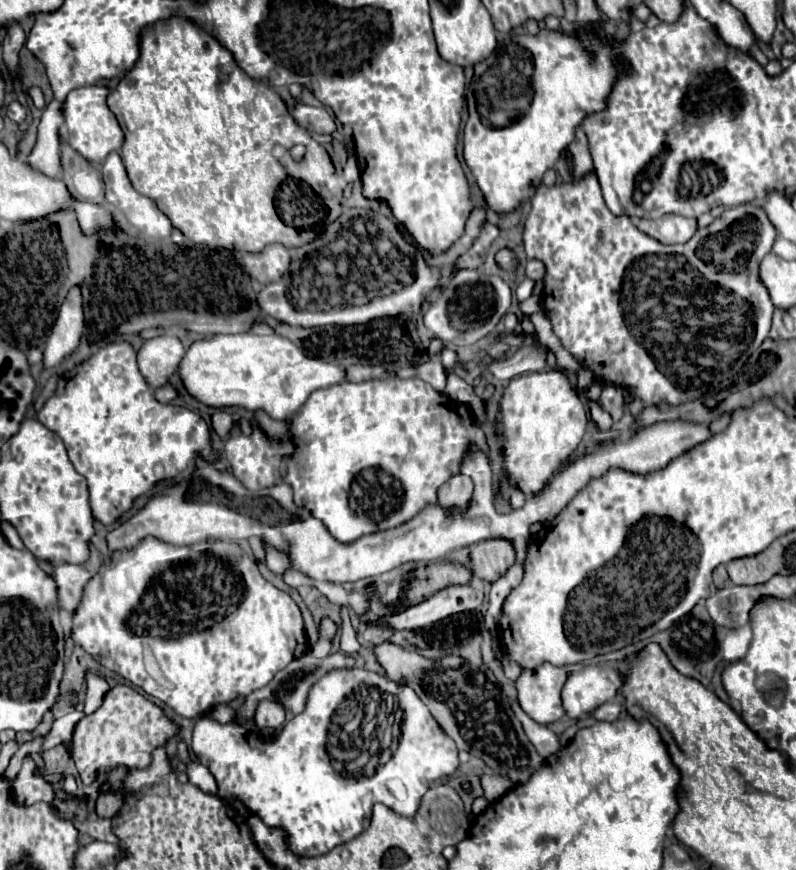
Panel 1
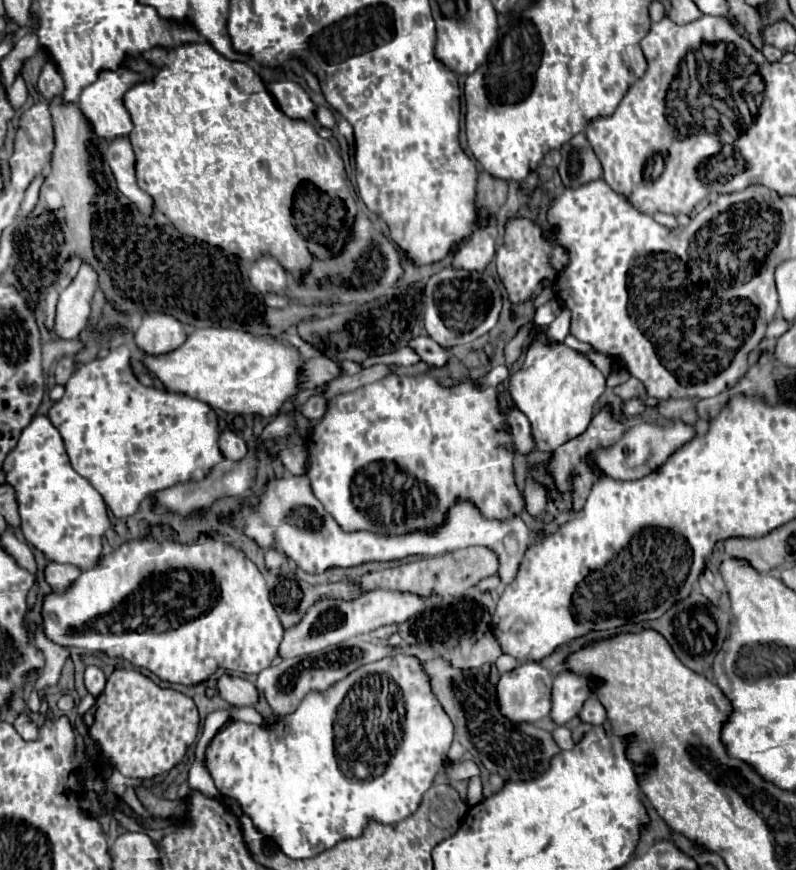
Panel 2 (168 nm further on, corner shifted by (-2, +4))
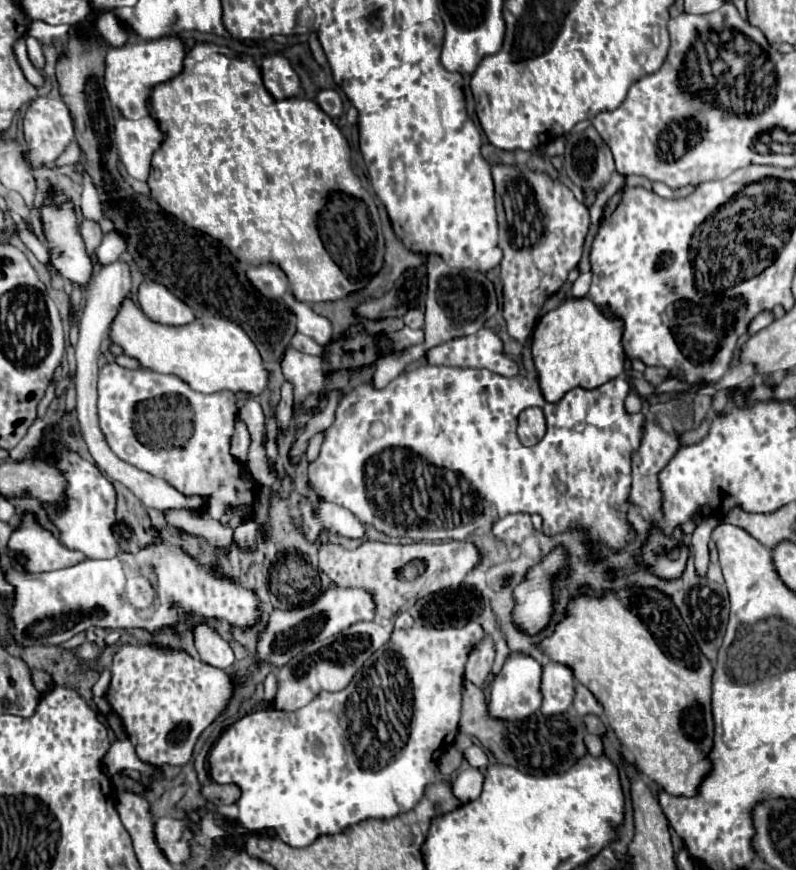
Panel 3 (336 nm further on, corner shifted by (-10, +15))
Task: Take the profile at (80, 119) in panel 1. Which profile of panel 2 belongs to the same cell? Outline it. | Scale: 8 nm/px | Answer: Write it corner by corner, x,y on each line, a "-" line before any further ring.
122,66
122,68
114,70
114,72
108,72
108,70
102,72
94,84
86,86
86,88
80,92
76,104
78,104
80,112
82,112
82,116
86,116
86,120
90,122
92,132
94,132
98,138
102,138
102,140
106,140
106,142
112,142
112,140
116,140
116,138
120,138
120,136
128,136
128,134
132,132
132,122
130,122
130,116
128,116
128,112
126,112
126,108
124,108
124,104
122,104
122,96
124,96
124,92
126,92
132,84
138,82
138,78
140,78
138,74
134,74
134,72
130,72
130,70
126,70
126,68

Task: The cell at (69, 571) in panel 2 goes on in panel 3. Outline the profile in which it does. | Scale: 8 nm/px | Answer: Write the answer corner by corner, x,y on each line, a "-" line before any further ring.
24,513
20,517
20,525
14,527
10,535
8,549
24,557
26,573
56,571
86,559
80,551
66,549
56,535
38,523
34,513

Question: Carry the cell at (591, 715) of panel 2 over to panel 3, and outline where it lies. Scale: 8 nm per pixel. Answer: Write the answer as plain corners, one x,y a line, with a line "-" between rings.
576,683
576,685
574,685
574,691
576,691
576,695
574,695
574,703
572,703
572,707
576,709
576,713
578,713
580,717
584,717
584,715
588,715
588,713
602,715
602,707
600,707
600,703
594,699
594,695
592,695
584,685

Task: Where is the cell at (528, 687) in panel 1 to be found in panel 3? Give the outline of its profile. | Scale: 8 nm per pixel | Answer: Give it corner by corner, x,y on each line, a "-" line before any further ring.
512,653
502,671
494,677
492,687
490,687
490,703
488,703
488,713
494,719
504,719
504,721
524,721
536,713
542,705
542,693
540,693
540,675
542,675
542,665
532,659
530,655
520,655

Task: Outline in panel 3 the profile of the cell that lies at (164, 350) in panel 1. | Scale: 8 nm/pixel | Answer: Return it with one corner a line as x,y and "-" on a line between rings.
156,281
140,283
138,305
156,323
186,325
194,321
192,309
176,295
172,295
162,283
156,283

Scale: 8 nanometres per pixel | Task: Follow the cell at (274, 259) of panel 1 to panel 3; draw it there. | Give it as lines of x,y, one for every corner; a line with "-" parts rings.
258,265
246,271
248,281
268,299
278,299
288,291
288,279
276,265

